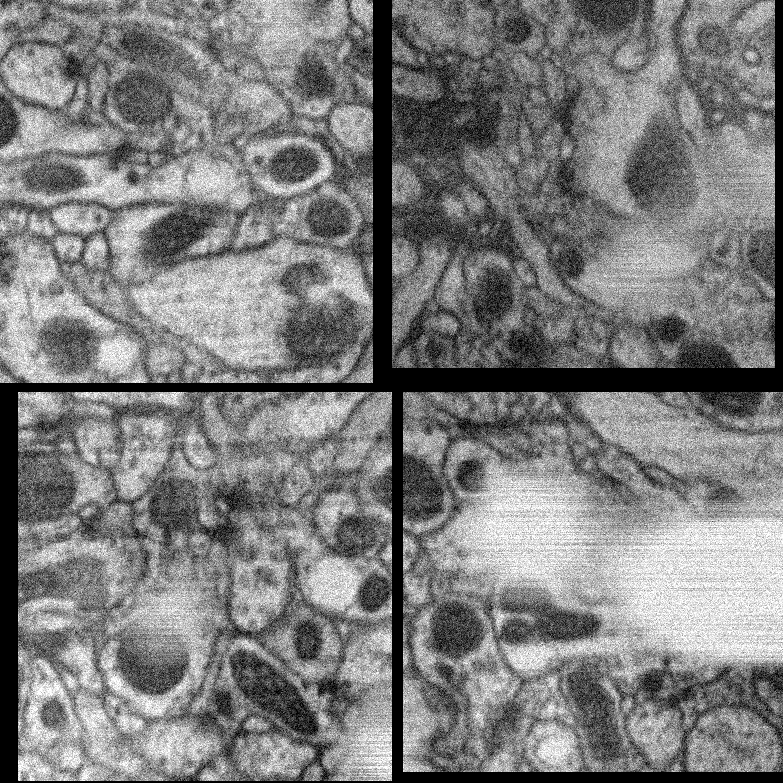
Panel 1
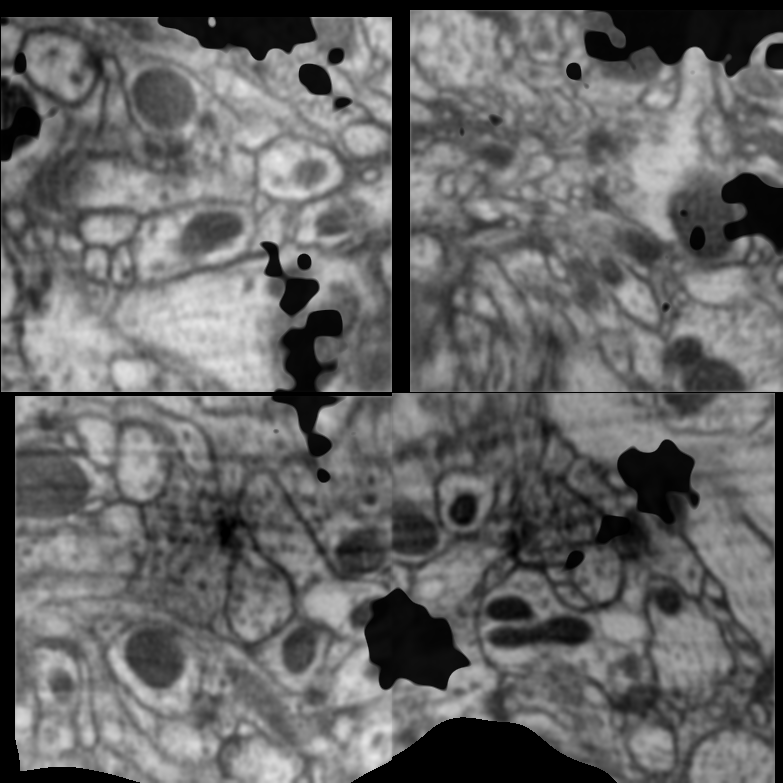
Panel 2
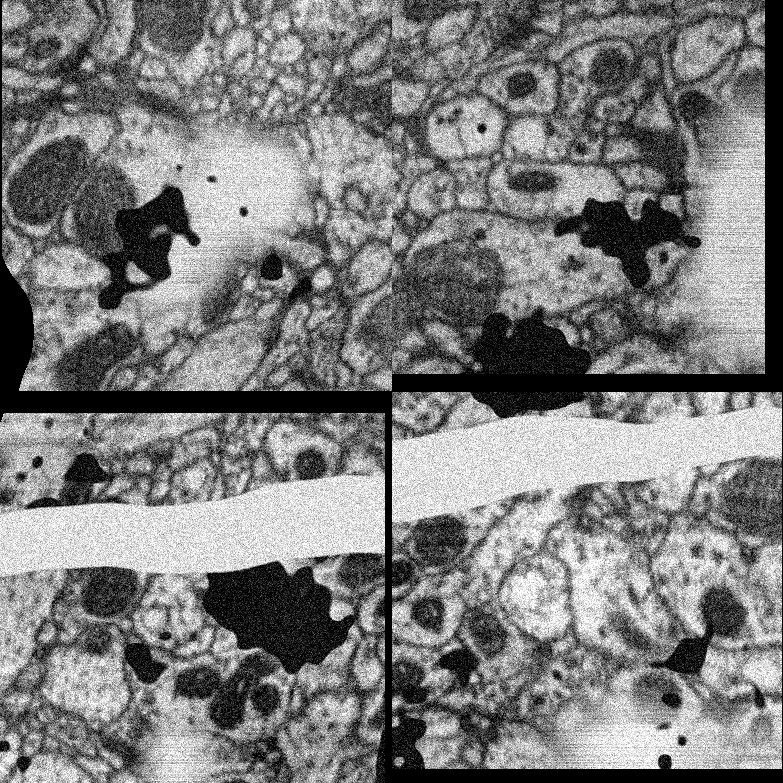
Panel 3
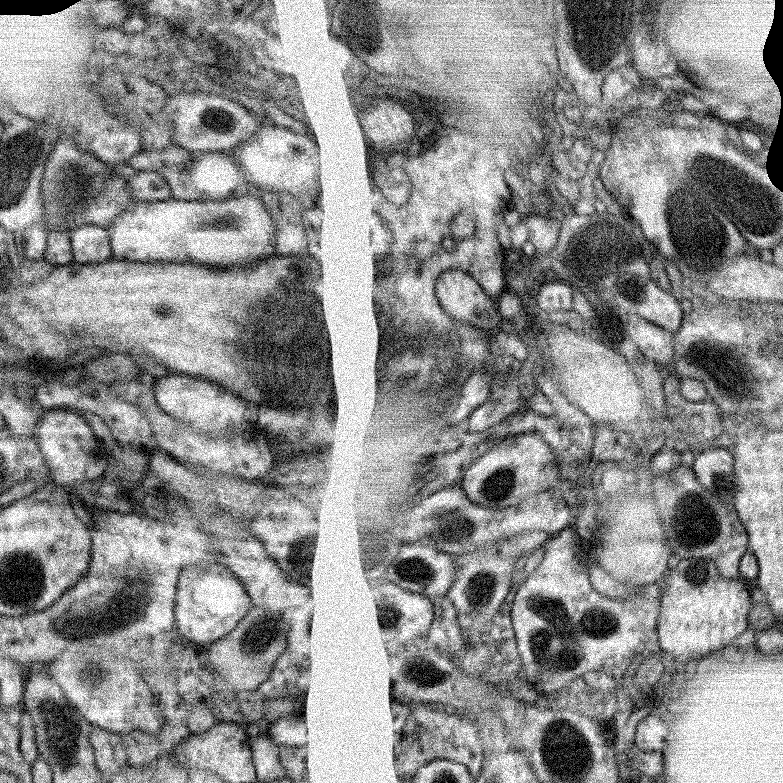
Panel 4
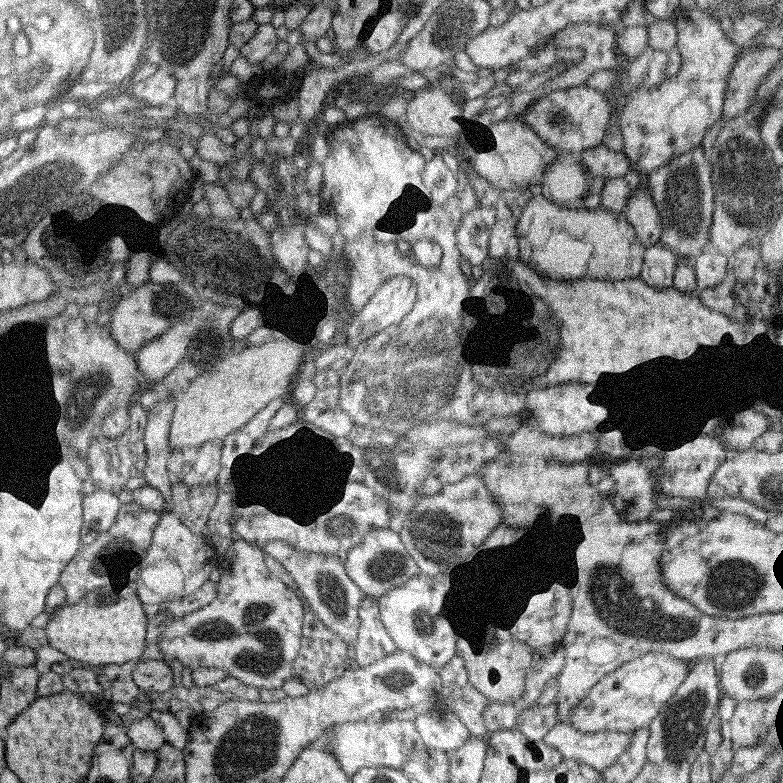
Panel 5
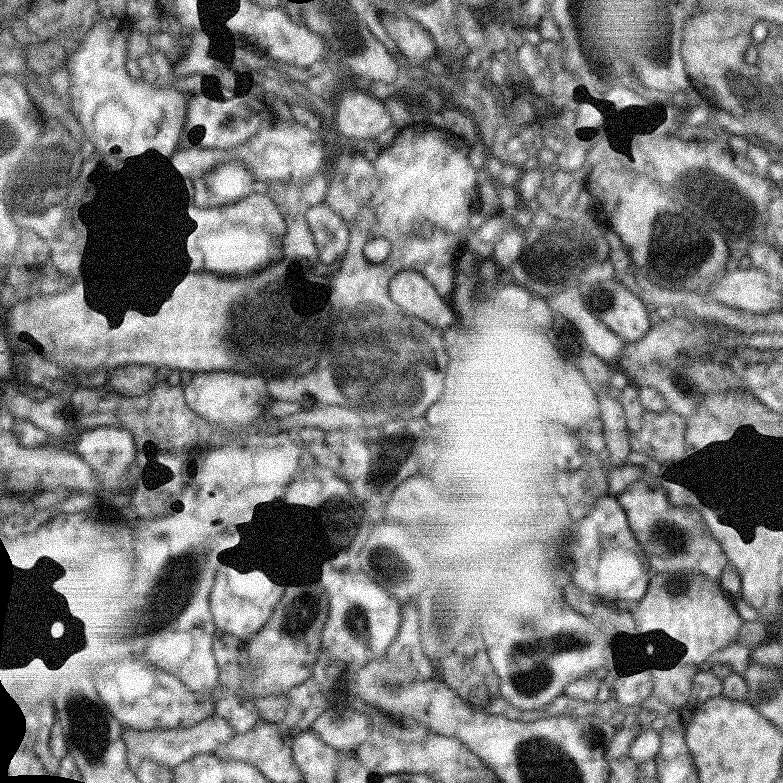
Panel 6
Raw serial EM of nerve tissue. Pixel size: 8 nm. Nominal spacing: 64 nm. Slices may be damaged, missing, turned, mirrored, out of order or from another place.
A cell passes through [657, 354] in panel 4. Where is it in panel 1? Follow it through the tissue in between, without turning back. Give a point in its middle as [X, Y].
[632, 351]

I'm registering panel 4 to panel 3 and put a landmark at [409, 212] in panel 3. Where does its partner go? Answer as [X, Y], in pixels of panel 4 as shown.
[394, 253]

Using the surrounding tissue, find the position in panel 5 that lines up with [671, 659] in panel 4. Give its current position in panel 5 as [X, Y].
[124, 668]

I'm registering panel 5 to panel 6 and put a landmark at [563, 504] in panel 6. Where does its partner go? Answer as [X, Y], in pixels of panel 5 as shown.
[210, 513]

